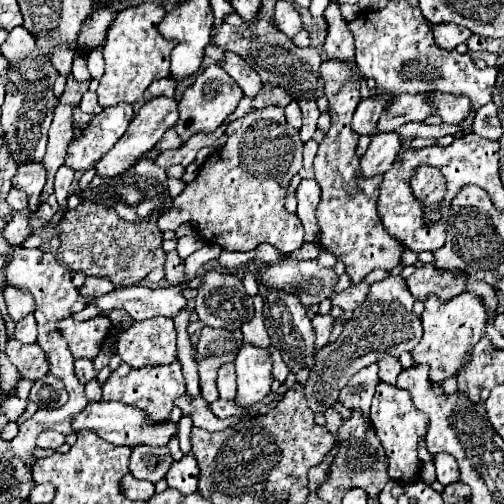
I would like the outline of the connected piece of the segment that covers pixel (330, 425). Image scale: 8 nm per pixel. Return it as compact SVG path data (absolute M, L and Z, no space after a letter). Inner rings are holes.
M332 406L324 412L324 418L326 418L326 422L324 422L324 428L332 434L332 436L338 436L338 430L340 430L340 426L344 424L344 418L340 416L340 412L338 410L334 410Z

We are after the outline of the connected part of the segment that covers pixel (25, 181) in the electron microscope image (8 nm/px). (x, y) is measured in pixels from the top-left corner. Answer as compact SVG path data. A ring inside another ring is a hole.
M24 164L12 178L12 186L16 190L26 192L28 196L28 210L36 210L40 206L40 194L46 184L46 172L42 164Z

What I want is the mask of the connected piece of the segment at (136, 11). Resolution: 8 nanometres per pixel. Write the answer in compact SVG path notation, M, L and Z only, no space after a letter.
M140 4L126 8L116 14L108 28L108 38L104 44L106 70L98 84L98 102L108 108L120 102L134 104L148 90L152 80L164 78L170 74L170 50L174 48L172 40L166 40L158 32L158 24L164 18L166 10L156 8L156 4Z

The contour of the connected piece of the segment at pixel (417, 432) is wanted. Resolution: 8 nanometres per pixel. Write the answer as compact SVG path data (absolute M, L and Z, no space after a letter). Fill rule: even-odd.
M380 380L378 386L376 386L374 400L372 400L370 420L372 420L372 426L376 430L376 436L380 438L382 448L386 452L388 474L394 480L398 480L400 484L414 482L416 474L420 470L420 458L418 458L416 446L418 446L418 438L422 438L426 434L428 418L422 412L416 412L408 392L404 392L404 390L396 388L396 386L390 386L390 384Z

